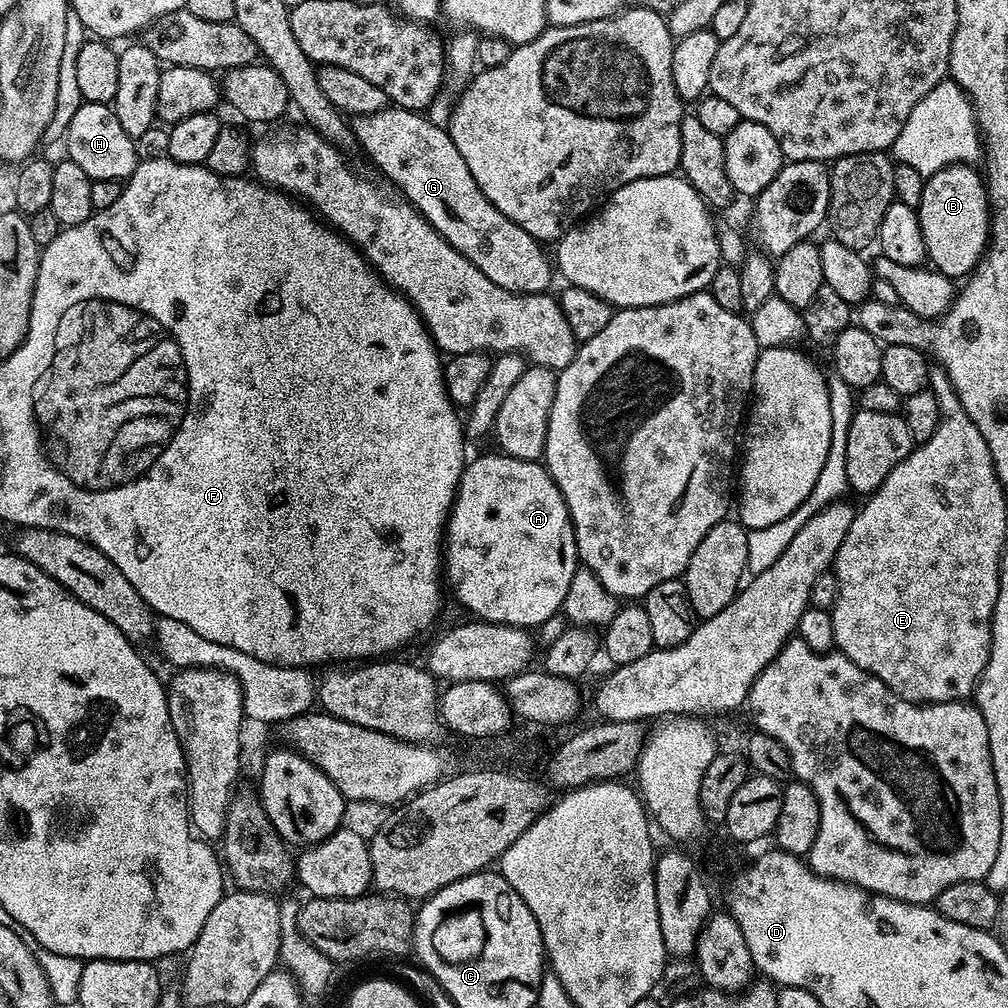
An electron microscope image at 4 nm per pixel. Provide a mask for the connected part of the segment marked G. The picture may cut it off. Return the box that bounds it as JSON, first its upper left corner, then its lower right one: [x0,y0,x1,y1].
[351,106,554,294]

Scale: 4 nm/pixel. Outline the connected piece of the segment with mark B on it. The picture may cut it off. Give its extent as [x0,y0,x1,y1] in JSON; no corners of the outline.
[918,164,990,278]

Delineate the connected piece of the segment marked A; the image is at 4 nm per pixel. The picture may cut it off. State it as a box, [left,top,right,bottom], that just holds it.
[442,455,578,630]

